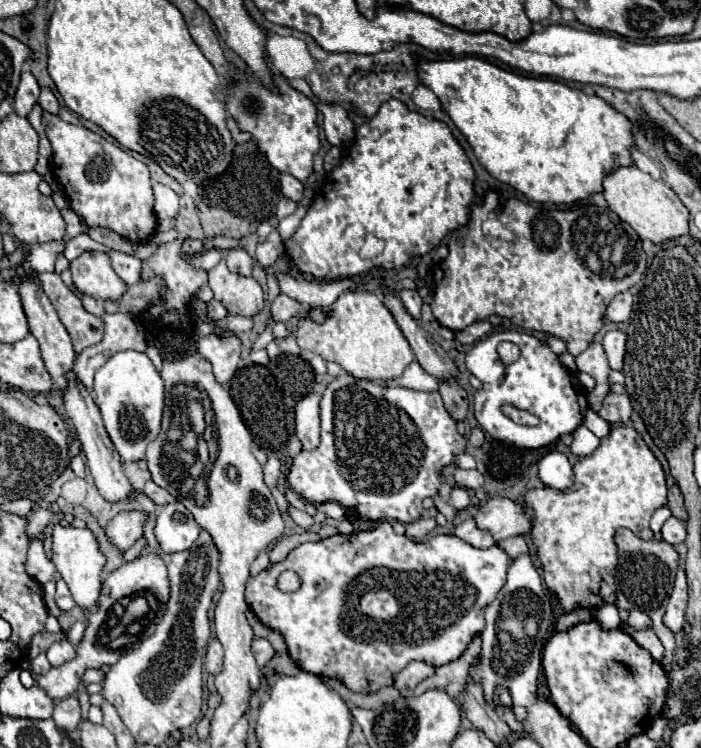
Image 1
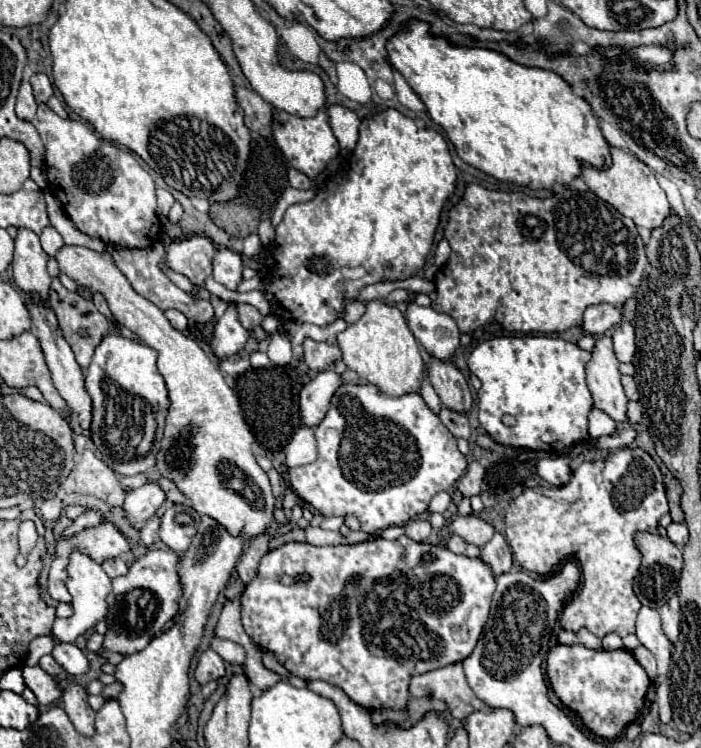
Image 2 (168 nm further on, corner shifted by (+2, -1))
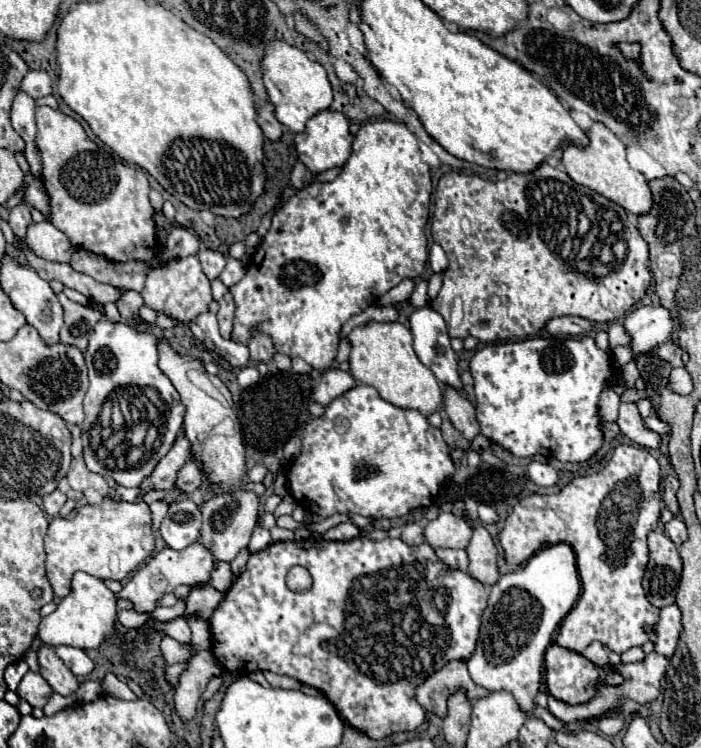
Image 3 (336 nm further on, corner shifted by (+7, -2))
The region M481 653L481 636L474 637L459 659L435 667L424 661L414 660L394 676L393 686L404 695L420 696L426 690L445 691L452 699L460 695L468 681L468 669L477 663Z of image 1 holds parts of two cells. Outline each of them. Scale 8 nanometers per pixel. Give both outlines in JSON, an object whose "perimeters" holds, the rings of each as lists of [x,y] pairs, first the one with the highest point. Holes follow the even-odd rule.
{"perimeters":[[[[479,635],[472,639],[459,659],[437,667],[437,671],[432,677],[421,681],[415,688],[413,695],[420,696],[426,690],[439,689],[439,691],[445,691],[452,699],[456,700],[462,691],[462,687],[464,687],[464,683],[468,681],[468,669],[477,663],[480,653],[481,636]]],[[[414,660],[405,669],[394,676],[393,686],[404,695],[412,695],[417,685],[426,678],[432,677],[437,671],[433,665],[427,665],[424,661]]]]}

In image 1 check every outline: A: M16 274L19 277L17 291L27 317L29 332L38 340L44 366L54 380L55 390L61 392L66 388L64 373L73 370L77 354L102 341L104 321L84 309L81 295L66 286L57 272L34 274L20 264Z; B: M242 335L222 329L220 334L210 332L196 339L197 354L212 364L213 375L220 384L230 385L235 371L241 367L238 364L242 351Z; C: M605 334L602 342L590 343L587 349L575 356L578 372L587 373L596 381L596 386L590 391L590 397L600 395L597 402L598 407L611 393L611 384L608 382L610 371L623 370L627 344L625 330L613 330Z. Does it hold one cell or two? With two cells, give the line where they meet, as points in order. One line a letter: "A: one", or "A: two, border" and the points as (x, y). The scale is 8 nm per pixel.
A: two, border (37, 274), (36, 277), (71, 339), (72, 348), (76, 354)
B: one
C: two, border (602, 342), (601, 345), (607, 356), (608, 364), (612, 369)

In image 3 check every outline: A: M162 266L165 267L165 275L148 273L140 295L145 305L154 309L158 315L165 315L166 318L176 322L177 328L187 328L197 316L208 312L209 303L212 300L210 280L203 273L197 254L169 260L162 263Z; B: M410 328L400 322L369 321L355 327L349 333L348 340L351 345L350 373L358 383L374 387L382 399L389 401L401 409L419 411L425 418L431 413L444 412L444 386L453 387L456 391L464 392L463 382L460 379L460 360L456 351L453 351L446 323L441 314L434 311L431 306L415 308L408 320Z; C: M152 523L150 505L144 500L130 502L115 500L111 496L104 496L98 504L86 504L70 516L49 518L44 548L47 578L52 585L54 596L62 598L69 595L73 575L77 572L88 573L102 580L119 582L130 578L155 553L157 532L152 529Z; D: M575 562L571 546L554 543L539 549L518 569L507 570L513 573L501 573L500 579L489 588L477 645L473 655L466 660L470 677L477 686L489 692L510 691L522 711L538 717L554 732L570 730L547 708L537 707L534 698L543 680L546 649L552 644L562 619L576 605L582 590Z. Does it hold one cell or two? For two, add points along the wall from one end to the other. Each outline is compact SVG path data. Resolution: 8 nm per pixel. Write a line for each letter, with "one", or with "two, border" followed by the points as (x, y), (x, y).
A: one
B: two, border (410, 328), (414, 353), (443, 386)
C: one
D: one

